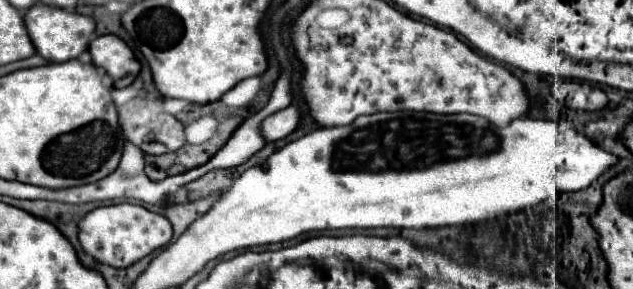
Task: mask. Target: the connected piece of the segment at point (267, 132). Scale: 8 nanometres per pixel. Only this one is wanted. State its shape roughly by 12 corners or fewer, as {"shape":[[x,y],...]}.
{"shape":[[297,107],[281,109],[261,123],[265,141],[287,137],[299,123]]}

